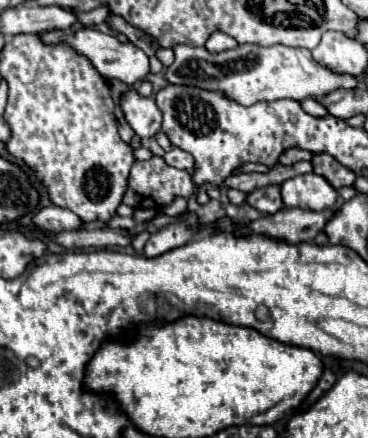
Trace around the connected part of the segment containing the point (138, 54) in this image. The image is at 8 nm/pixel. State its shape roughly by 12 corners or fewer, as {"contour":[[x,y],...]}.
{"contour":[[93,28],[45,32],[67,42],[107,80],[131,84],[149,74],[149,56]]}

